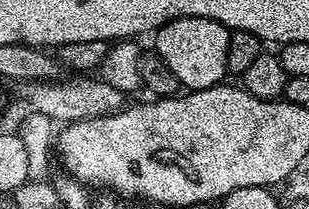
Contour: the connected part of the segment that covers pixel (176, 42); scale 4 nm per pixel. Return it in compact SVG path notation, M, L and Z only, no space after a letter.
M182 16L168 24L162 24L154 33L153 52L173 70L184 89L211 88L224 83L228 75L229 38L231 32L221 22L200 16Z

